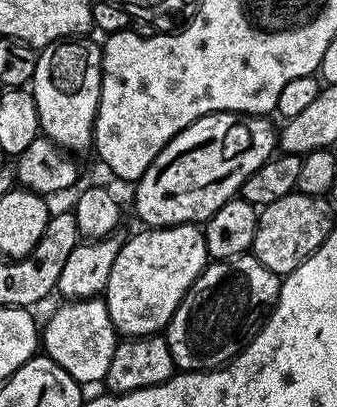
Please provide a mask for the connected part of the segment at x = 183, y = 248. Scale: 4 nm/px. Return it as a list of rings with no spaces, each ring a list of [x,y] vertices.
[[[184,223],[174,227],[154,227],[141,229],[138,235],[128,236],[124,240],[119,255],[111,268],[111,277],[107,277],[107,285],[103,298],[107,305],[107,313],[113,322],[113,328],[121,337],[136,337],[138,335],[156,335],[168,327],[179,301],[191,289],[195,277],[210,262],[205,244],[205,232],[196,223]]]

